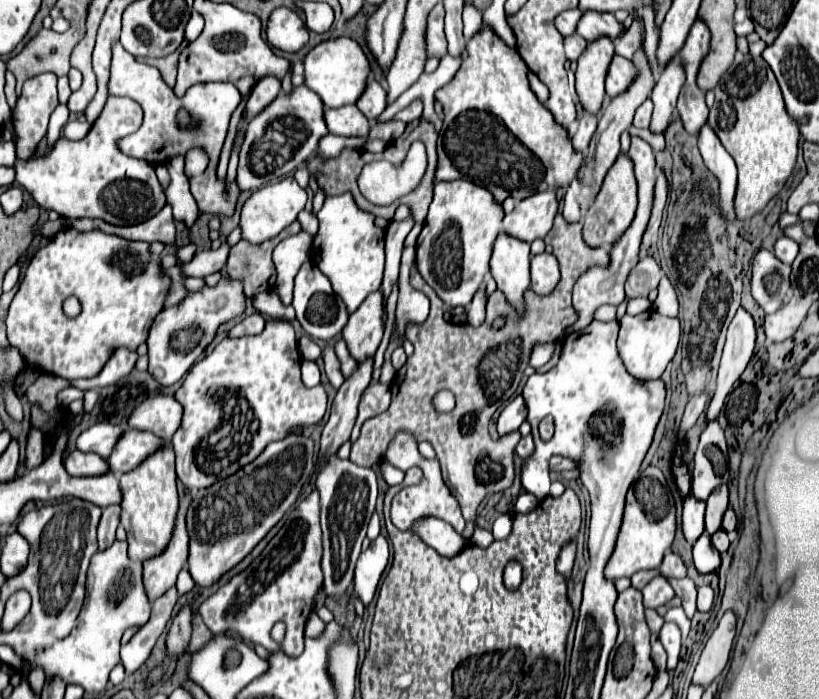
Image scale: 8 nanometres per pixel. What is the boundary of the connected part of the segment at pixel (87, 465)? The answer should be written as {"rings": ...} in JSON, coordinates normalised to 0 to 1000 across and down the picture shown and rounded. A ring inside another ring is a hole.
{"rings":[[[85,645],[78,654],[78,668],[90,682],[120,682],[125,677],[134,674],[134,665],[129,657],[115,651],[115,648],[100,648],[100,645]]]}

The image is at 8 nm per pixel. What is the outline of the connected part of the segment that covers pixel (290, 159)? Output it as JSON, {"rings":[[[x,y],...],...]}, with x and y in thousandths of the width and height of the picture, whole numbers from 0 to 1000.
{"rings":[[[359,124],[357,136],[344,136],[332,144],[317,165],[313,165],[300,185],[300,196],[293,213],[291,268],[295,273],[310,273],[327,259],[359,247],[369,230],[379,227],[388,210],[388,199],[400,190],[396,173],[393,142],[376,124]]]}

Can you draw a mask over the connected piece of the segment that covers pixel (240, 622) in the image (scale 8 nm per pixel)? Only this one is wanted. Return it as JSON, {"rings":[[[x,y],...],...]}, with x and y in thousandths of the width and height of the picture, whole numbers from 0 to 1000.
{"rings":[[[381,702],[349,737],[349,748],[322,783],[322,788],[276,837],[256,851],[242,871],[249,891],[261,908],[286,903],[305,923],[320,923],[327,931],[339,931],[330,911],[337,888],[349,891],[344,928],[364,940],[371,928],[371,897],[381,877],[383,854],[393,843],[393,760],[391,760],[391,711]]]}

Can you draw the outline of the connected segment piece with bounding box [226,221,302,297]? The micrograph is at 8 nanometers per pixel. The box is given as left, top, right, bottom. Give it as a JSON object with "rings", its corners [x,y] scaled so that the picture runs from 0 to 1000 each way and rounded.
{"rings":[[[360,316],[349,325],[339,339],[322,345],[317,351],[305,351],[303,345],[291,345],[281,356],[281,368],[276,376],[278,393],[283,399],[291,399],[298,405],[298,419],[303,425],[335,413],[337,385],[335,385],[335,373],[332,373],[332,359],[344,342],[361,336],[368,329],[366,319]]]}

